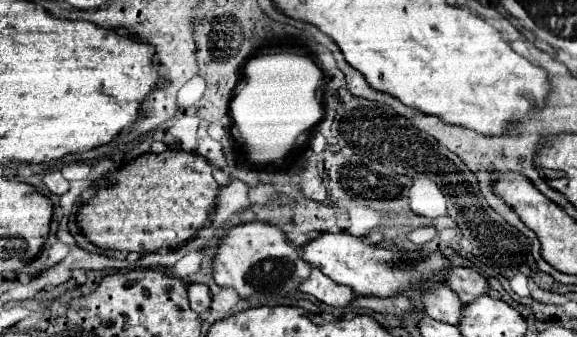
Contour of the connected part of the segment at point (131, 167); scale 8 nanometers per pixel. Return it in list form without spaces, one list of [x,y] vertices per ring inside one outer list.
[[[174,147],[162,153],[150,151],[126,165],[120,165],[110,175],[110,181],[110,185],[98,185],[96,195],[80,207],[76,215],[78,227],[82,235],[86,235],[86,239],[100,249],[124,249],[138,255],[146,255],[148,251],[156,249],[176,249],[190,241],[198,233],[198,229],[206,225],[210,207],[216,203],[216,195],[220,189],[220,185],[212,177],[212,167],[208,165],[208,161],[204,161],[204,157]]]

